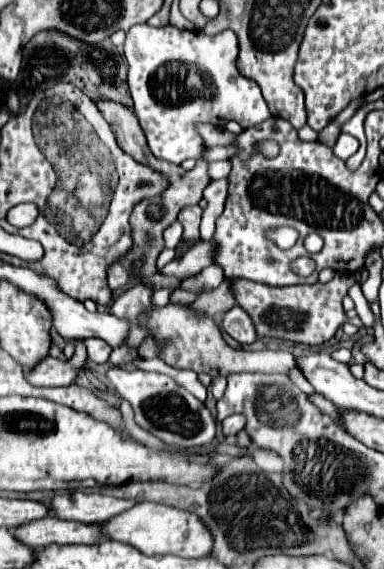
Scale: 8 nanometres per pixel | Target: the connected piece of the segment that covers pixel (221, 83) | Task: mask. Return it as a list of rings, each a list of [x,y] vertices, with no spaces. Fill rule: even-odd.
[[[140,23],[126,33],[124,55],[128,61],[128,85],[134,99],[134,111],[146,133],[148,147],[156,157],[168,163],[180,165],[190,157],[200,157],[204,143],[194,129],[196,123],[222,127],[226,121],[234,119],[242,129],[248,129],[272,117],[260,87],[254,81],[244,79],[236,69],[238,37],[230,29],[206,35],[202,31],[180,30],[172,25],[152,27],[148,23]],[[182,63],[194,65],[200,73],[206,73],[208,81],[204,83],[212,89],[212,93],[192,93],[182,101]]]

